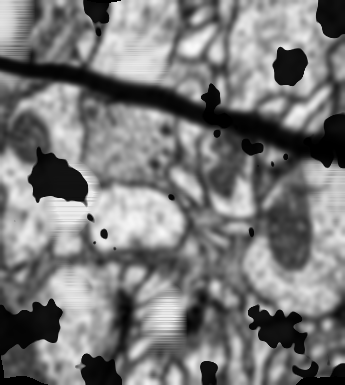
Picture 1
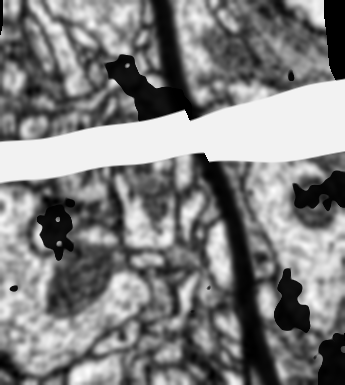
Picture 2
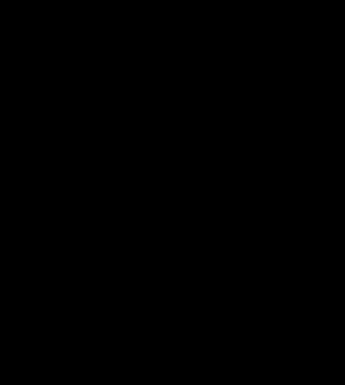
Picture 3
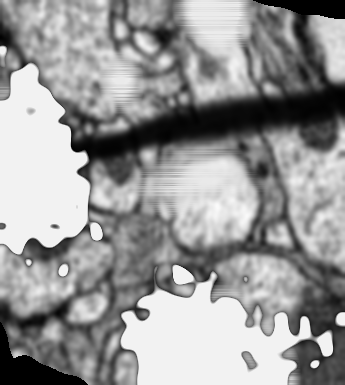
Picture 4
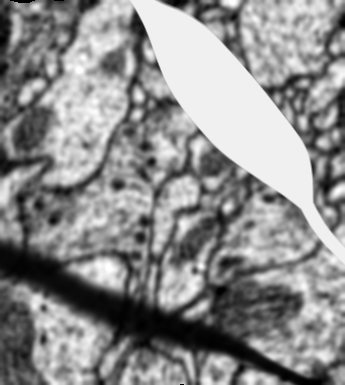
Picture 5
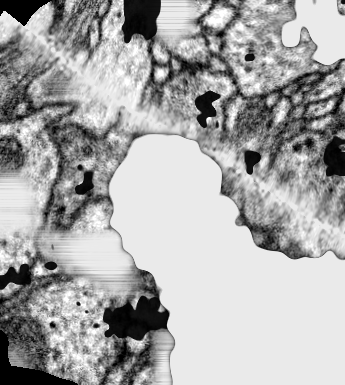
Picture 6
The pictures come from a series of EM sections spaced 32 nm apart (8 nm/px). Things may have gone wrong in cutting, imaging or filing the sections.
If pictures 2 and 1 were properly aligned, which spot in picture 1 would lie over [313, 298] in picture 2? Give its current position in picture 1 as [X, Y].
[28, 231]

